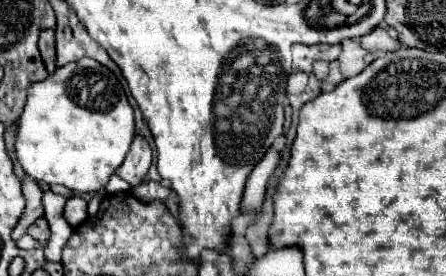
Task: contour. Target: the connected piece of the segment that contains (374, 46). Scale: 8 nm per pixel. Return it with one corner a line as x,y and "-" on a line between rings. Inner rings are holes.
380,25
380,27
374,27
374,31
366,33
360,37
360,43
366,51
370,53
378,53
378,51
392,51
396,47
396,41
388,37
386,29

